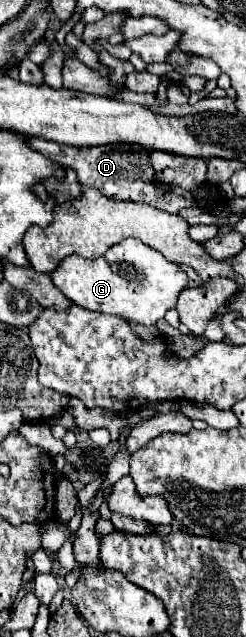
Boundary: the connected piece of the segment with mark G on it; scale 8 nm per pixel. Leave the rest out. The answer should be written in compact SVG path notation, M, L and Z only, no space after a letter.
M125 238L119 244L113 244L103 256L93 258L93 260L83 258L83 256L67 256L59 262L57 270L51 274L51 280L73 304L85 310L117 314L127 320L137 320L143 326L153 326L157 320L161 320L165 312L175 306L177 292L181 292L181 288L187 286L185 272L177 264L165 260L153 248L145 246L139 238Z

